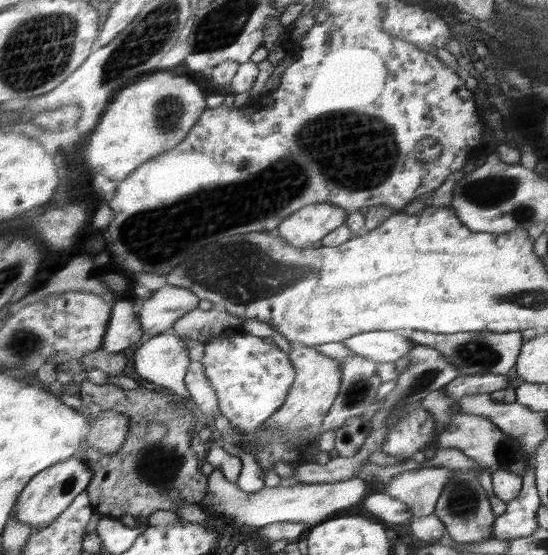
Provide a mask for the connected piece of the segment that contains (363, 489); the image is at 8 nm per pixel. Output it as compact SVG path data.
M222 470L209 476L209 492L203 499L202 506L212 513L222 514L234 521L237 527L263 527L279 521L300 521L301 523L319 523L329 515L357 505L367 497L367 483L359 477L337 483L287 485L263 487L256 493L243 493L239 486L231 483Z

